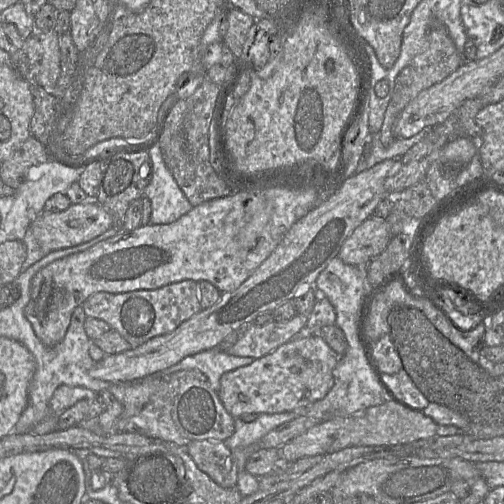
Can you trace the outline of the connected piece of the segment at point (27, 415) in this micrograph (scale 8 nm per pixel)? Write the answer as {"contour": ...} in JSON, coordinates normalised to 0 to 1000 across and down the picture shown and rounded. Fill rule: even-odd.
{"contour":[[[161,603],[145,617],[137,649],[121,679],[103,688],[85,685],[67,692],[73,728],[58,766],[58,806],[42,825],[36,843],[32,843],[32,853],[38,855],[44,845],[52,845],[52,851],[62,855],[63,847],[85,831],[99,823],[111,823],[99,821],[97,796],[107,776],[123,762],[139,768],[155,766],[181,772],[192,780],[212,774],[222,762],[177,744],[177,736],[190,718],[177,702],[177,687],[183,679],[167,653],[169,631],[171,625]]]}

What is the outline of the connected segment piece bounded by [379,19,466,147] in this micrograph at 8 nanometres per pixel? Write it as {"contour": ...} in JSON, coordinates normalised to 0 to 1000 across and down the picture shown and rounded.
{"contour":[[[861,38],[849,52],[839,101],[829,105],[819,119],[800,135],[790,147],[780,190],[764,220],[760,246],[752,262],[754,280],[760,290],[772,292],[786,276],[780,264],[782,244],[798,218],[839,179],[877,161],[901,141],[905,141],[921,123],[923,115],[891,71],[885,50],[871,38]]]}

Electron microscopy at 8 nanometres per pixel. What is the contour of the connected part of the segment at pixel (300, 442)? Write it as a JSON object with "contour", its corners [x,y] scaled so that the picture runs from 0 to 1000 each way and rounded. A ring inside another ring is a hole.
{"contour":[[[784,792],[734,808],[714,821],[659,827],[605,859],[581,869],[554,895],[558,919],[579,919],[595,909],[643,905],[698,885],[784,885],[865,865],[867,841],[833,813],[804,808]]]}

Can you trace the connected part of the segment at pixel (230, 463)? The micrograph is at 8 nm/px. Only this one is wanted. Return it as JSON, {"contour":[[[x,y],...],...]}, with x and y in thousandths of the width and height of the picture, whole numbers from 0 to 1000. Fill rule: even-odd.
{"contour":[[[387,873],[369,895],[389,925],[442,968],[466,968],[470,927],[454,889],[440,875]]]}

